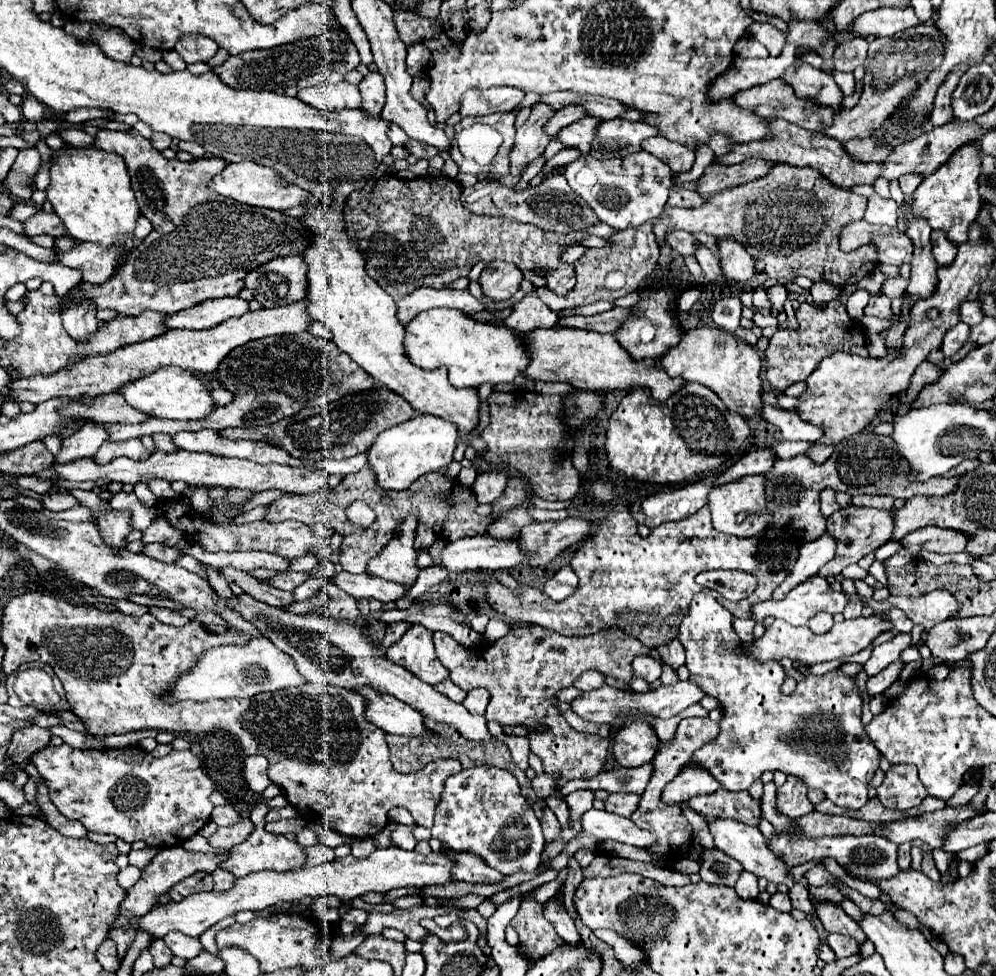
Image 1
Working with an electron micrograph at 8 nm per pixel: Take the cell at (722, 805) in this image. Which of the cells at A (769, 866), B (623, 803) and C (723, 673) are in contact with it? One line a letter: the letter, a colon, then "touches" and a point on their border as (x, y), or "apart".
A: touches (733, 820)
B: apart
C: touches (732, 790)

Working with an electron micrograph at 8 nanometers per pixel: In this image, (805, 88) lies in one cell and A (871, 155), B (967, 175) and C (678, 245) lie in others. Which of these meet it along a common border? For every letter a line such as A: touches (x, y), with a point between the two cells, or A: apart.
A: apart
B: apart
C: apart

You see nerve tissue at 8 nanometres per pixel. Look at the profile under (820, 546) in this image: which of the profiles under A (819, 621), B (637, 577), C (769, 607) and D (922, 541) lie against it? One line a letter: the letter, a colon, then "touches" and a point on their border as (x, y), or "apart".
A: apart
B: touches (778, 585)
C: touches (794, 587)
D: apart

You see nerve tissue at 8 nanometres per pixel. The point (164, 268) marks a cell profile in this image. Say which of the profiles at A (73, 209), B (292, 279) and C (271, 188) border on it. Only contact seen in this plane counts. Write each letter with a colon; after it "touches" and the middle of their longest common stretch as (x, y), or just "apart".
A: touches (126, 171)
B: touches (268, 261)
C: touches (236, 200)

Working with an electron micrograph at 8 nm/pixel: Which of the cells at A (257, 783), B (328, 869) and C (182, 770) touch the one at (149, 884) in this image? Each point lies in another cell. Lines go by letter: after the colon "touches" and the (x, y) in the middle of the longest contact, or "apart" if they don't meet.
A: apart
B: touches (146, 913)
C: touches (169, 847)

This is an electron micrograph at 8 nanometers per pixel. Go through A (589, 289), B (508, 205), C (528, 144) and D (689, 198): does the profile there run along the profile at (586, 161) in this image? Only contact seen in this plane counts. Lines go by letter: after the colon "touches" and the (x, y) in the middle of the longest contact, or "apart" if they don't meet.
A: touches (636, 226)
B: touches (580, 197)
C: apart
D: touches (669, 193)

